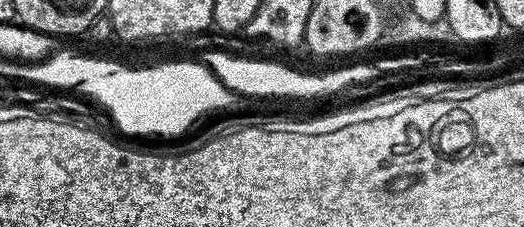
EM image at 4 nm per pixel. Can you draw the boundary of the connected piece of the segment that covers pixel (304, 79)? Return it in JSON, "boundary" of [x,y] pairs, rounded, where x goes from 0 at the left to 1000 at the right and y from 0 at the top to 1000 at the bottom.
{"boundary":[[[401,216],[389,256],[395,304],[403,304],[441,401],[469,427],[508,427],[521,436],[529,410],[609,410],[613,392],[637,392],[637,374],[655,374],[668,339],[683,339],[683,322],[700,322],[702,282],[676,278],[655,304],[637,304],[632,322],[567,322],[531,269],[483,269],[477,251],[452,251],[447,233],[422,233],[416,216]]]}

